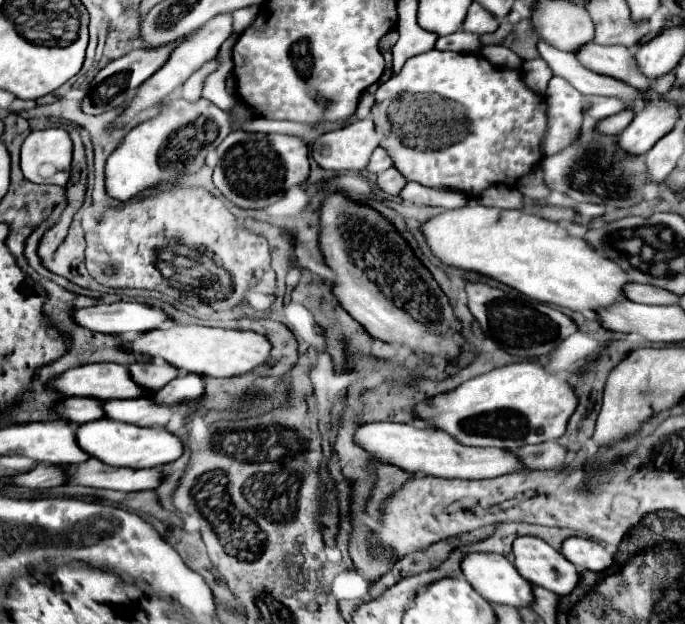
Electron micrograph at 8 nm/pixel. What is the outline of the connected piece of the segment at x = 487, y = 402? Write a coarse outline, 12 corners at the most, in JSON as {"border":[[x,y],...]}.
{"border":[[541,362],[493,368],[415,414],[467,446],[563,436],[575,388]]}

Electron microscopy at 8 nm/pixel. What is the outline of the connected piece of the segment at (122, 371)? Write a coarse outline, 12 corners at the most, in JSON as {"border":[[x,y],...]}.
{"border":[[85,364],[51,380],[63,396],[139,398],[127,366]]}

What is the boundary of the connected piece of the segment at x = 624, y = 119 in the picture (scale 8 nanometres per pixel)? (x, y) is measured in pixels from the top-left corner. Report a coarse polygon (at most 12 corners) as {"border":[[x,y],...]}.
{"border":[[623,110],[595,122],[599,134],[615,136],[629,126],[635,112]]}

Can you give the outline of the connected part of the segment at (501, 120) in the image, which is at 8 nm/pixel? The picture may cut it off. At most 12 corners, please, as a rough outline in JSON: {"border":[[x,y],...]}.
{"border":[[429,50],[377,88],[395,168],[477,198],[543,158],[519,70]]}

